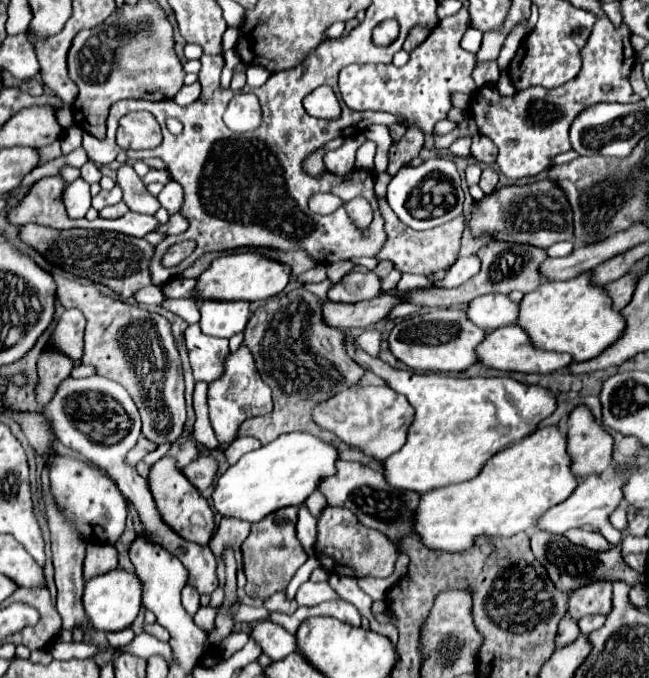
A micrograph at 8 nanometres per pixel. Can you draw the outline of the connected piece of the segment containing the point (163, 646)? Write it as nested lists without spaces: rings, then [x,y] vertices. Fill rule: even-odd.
[[[141,633],[141,635],[137,635],[137,637],[133,639],[131,645],[123,647],[123,651],[129,651],[129,653],[139,655],[139,657],[143,657],[143,659],[149,659],[151,655],[161,653],[167,661],[171,661],[171,649],[169,649],[169,643],[163,643],[163,641],[155,639],[155,637],[149,635],[149,633]]]

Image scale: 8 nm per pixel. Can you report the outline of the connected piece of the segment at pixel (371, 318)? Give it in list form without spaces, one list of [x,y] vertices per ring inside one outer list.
[[[381,293],[379,297],[371,301],[361,303],[323,303],[323,321],[335,329],[341,331],[353,331],[353,329],[367,329],[369,325],[375,325],[377,321],[385,319],[391,307],[401,303],[397,297],[389,297],[387,293]]]

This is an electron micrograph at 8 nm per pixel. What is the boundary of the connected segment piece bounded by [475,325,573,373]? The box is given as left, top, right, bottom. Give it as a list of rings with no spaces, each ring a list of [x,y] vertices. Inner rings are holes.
[[[507,325],[493,329],[485,335],[485,339],[475,347],[477,349],[477,361],[485,367],[499,369],[499,371],[519,371],[519,373],[553,373],[557,369],[567,367],[573,359],[567,357],[567,353],[553,353],[553,351],[537,351],[529,343],[525,331],[517,325]]]

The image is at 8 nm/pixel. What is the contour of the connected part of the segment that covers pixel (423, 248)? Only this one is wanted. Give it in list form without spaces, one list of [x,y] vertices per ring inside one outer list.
[[[377,197],[377,203],[379,203],[379,211],[385,219],[385,231],[387,231],[387,237],[389,237],[385,247],[377,255],[377,259],[391,261],[395,265],[395,269],[401,271],[401,273],[431,275],[435,271],[449,271],[451,269],[451,265],[459,257],[461,235],[467,227],[467,217],[465,215],[459,215],[453,221],[447,221],[445,225],[429,229],[429,231],[415,231],[415,229],[409,229],[407,225],[401,225],[399,217],[393,213],[393,209],[389,209],[385,197]]]

